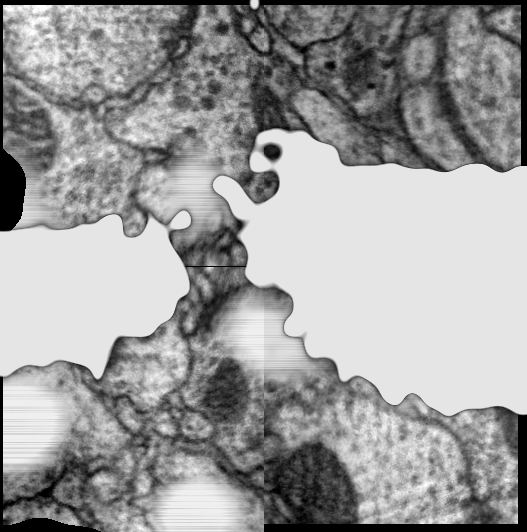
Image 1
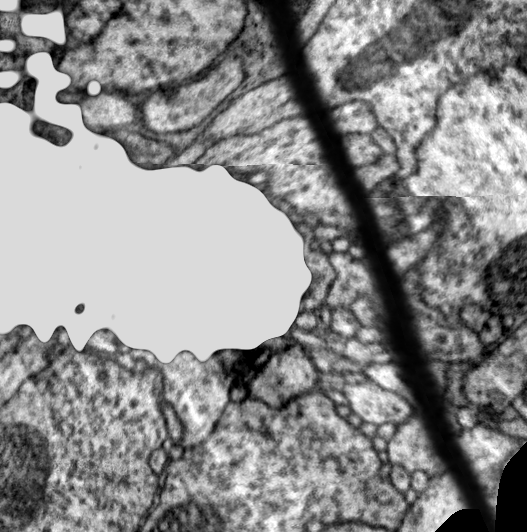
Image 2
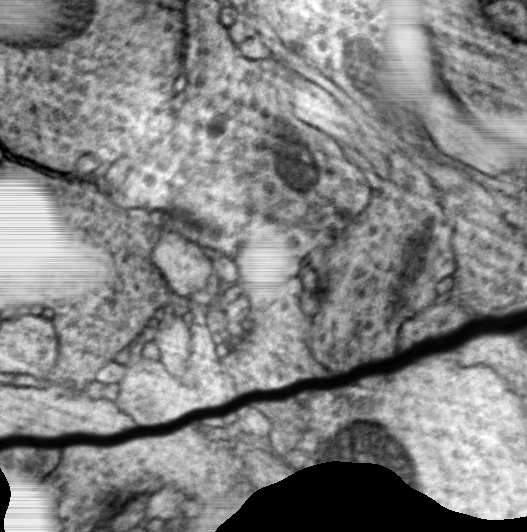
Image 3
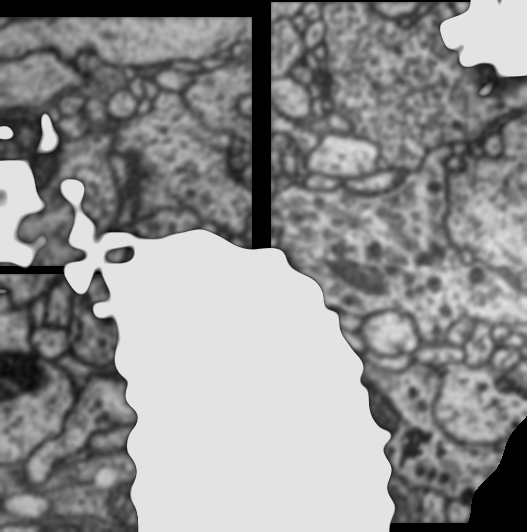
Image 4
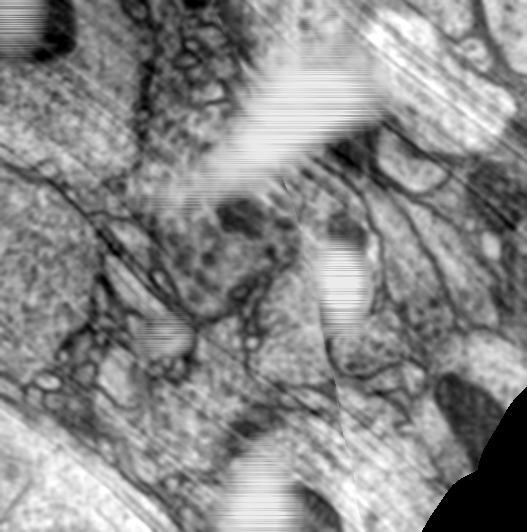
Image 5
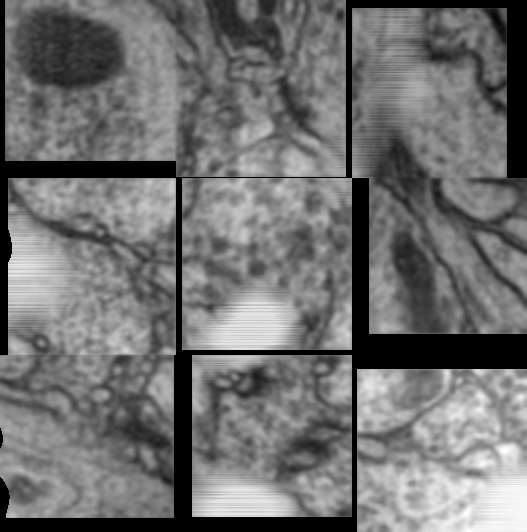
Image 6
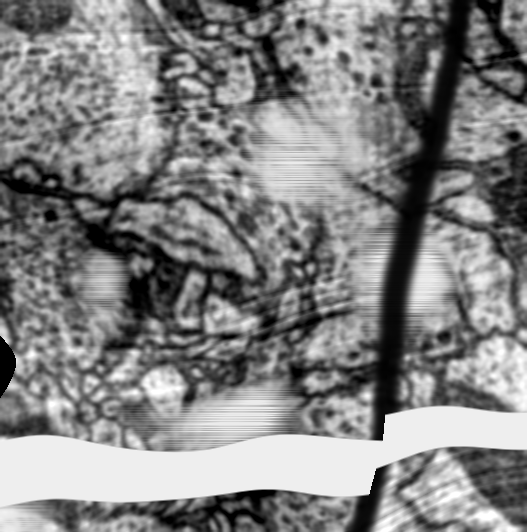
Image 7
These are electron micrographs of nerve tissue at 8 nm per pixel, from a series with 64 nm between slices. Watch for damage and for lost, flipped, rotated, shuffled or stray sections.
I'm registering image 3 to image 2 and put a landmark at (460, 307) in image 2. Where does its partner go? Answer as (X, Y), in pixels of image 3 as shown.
(317, 424)

